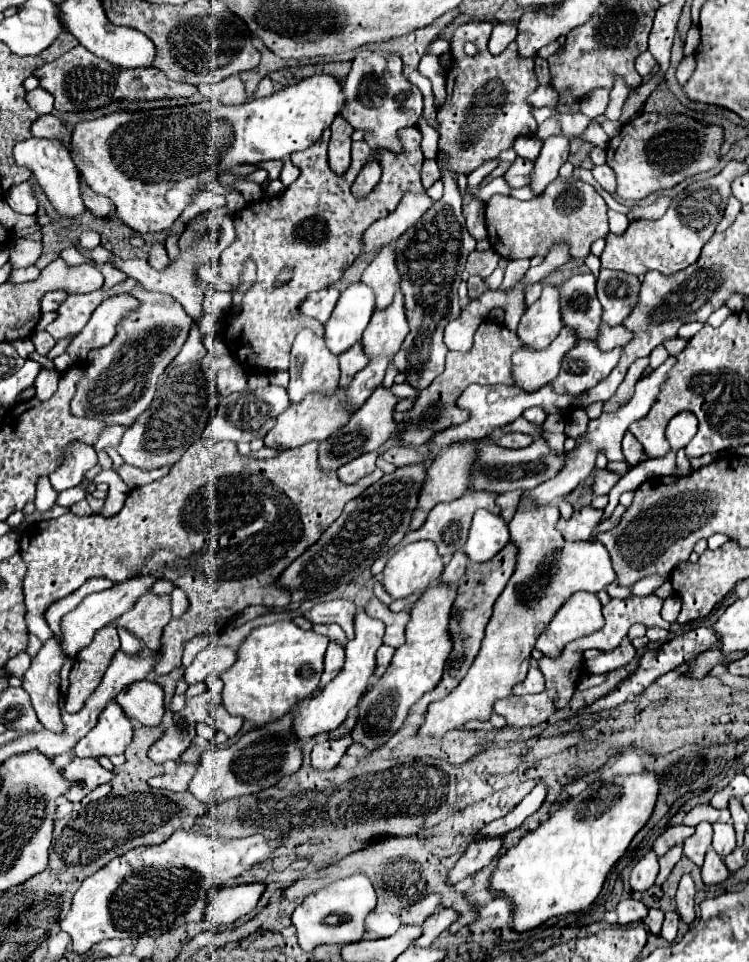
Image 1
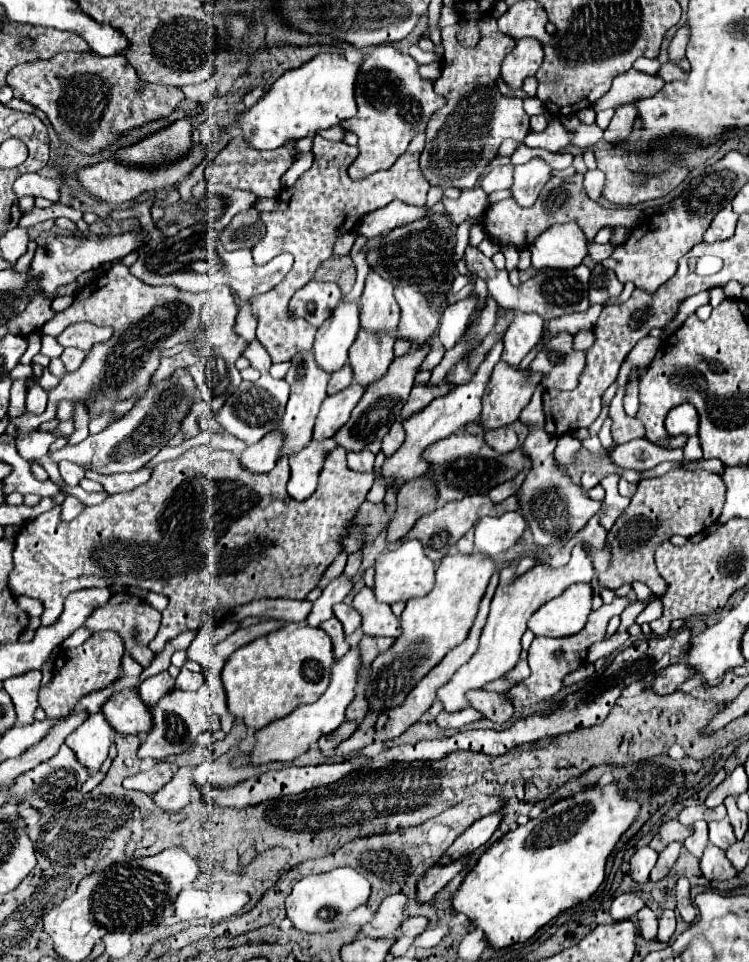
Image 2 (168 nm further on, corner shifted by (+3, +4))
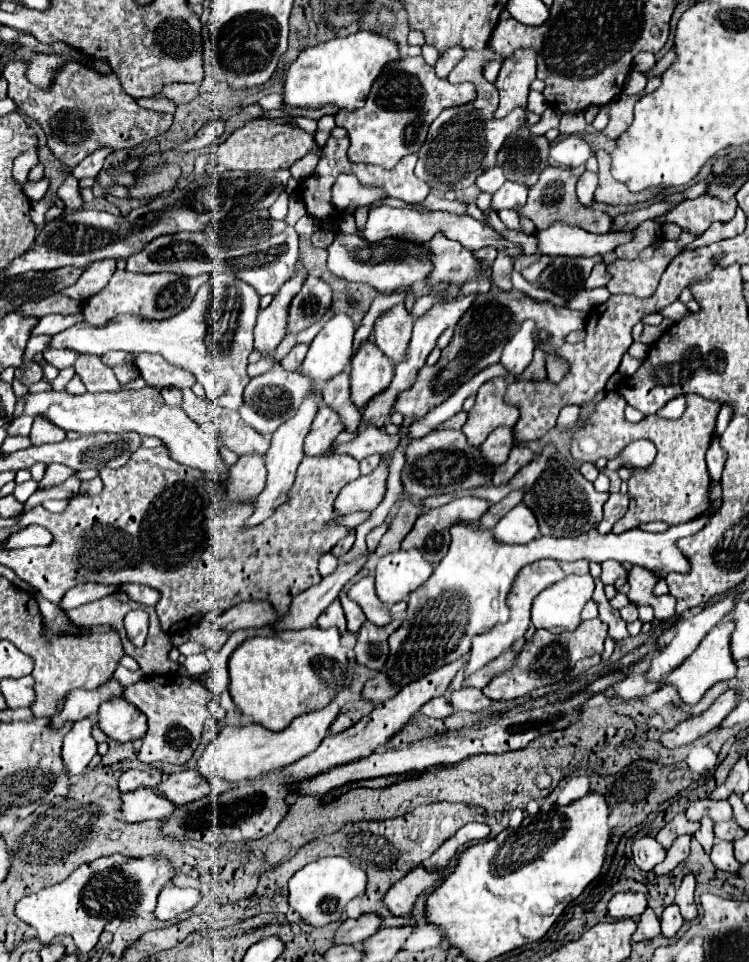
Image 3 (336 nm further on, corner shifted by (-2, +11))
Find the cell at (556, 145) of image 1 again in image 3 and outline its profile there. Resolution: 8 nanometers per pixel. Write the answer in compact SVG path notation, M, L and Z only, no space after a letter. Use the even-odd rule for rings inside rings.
M506 182L494 196L492 196L492 210L498 212L502 208L518 208L518 206L524 206L526 204L526 194L528 194L528 188L526 186L520 186L516 182Z

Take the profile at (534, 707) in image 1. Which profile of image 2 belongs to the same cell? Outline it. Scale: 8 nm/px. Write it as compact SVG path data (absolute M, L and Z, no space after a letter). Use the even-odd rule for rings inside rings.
M471 691L467 693L471 707L475 707L479 713L483 713L483 717L495 721L495 723L507 723L513 713L515 713L515 705L513 701L507 699L505 693L493 693L493 691Z

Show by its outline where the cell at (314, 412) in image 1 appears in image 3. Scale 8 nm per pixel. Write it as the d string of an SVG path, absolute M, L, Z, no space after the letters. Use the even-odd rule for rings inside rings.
M244 454L234 466L228 468L226 498L234 504L254 500L264 490L266 470L262 454Z

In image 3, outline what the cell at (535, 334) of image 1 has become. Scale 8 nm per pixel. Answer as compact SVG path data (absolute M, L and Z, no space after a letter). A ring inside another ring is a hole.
M526 320L518 334L506 344L504 354L500 364L512 374L512 376L520 376L526 366L532 362L532 350L534 350L534 342L532 342L532 332L534 332L534 322Z

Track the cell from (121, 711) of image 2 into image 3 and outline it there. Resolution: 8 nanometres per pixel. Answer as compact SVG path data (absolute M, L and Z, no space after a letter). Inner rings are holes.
M112 698L112 702L100 704L98 710L98 728L120 744L134 742L146 734L146 718L134 708L128 706L122 698Z

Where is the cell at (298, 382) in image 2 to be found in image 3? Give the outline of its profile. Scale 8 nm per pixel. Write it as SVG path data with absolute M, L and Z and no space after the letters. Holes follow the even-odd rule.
M316 382L316 392L306 398L306 402L300 406L300 410L296 412L294 418L286 420L284 424L280 424L280 428L272 434L272 444L266 452L266 470L268 470L268 478L266 478L266 488L260 492L260 496L254 500L254 514L248 518L248 522L244 522L244 528L254 528L258 524L262 524L266 518L272 516L272 512L286 502L288 498L288 492L292 488L292 482L294 482L294 474L296 474L296 468L300 464L300 460L304 458L304 438L310 430L310 424L312 424L312 418L316 416L316 410L318 410L318 404L320 404L320 382Z

